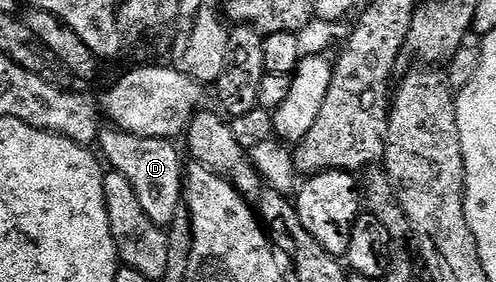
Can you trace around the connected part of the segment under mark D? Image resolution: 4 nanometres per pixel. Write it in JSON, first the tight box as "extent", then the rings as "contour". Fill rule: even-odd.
{"extent":[98,129,184,228],"contour":[[[104,129],[98,140],[99,154],[106,160],[107,166],[113,171],[122,173],[126,181],[138,195],[138,202],[142,205],[146,217],[154,221],[154,225],[168,228],[174,221],[174,213],[182,206],[182,192],[184,189],[184,175],[180,155],[176,152],[177,144],[167,139],[154,137],[138,137],[129,131],[119,129]]]}

